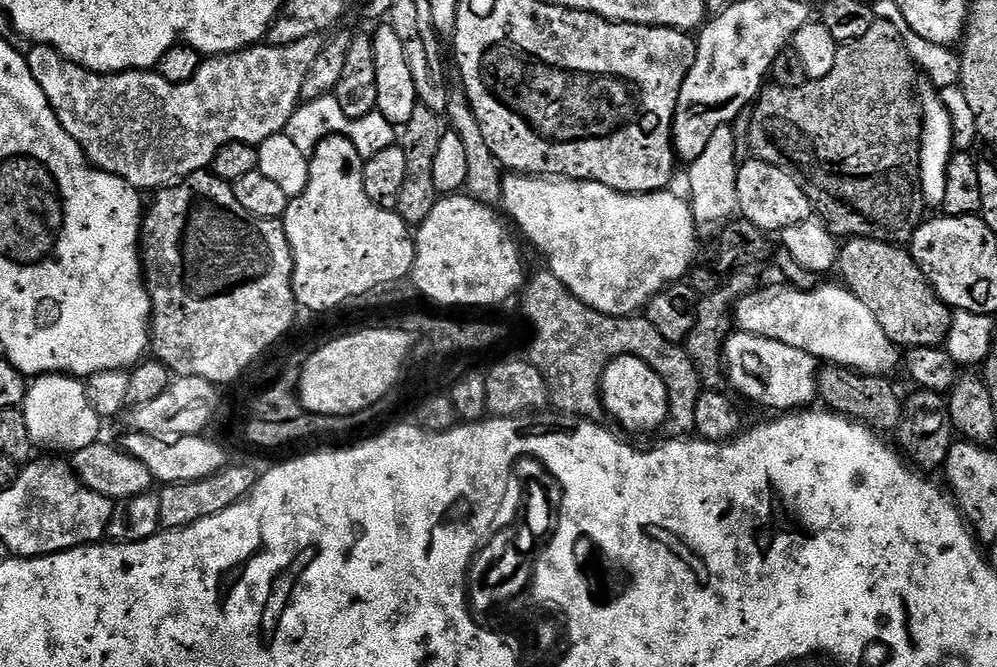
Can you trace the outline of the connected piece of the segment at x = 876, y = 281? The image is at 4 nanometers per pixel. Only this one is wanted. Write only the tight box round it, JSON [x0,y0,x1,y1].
[838,238,952,349]

